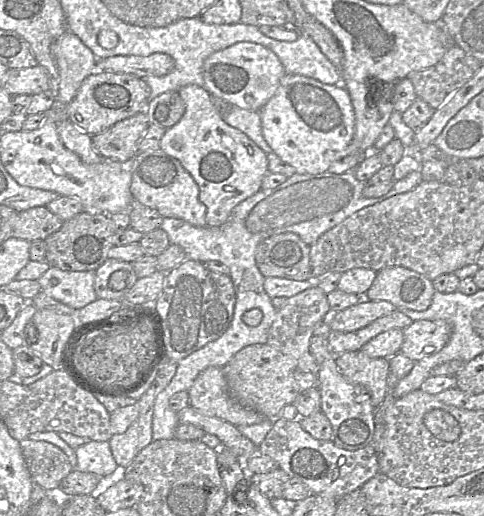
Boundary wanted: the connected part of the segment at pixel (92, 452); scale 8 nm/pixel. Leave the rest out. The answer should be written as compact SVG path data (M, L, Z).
M88 441L75 449L77 465L75 470L97 475L110 475L118 467L111 453L109 441Z

